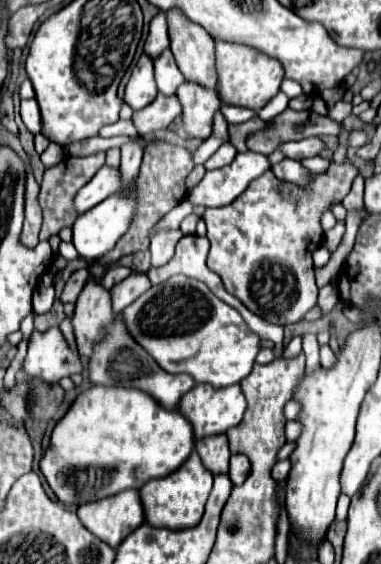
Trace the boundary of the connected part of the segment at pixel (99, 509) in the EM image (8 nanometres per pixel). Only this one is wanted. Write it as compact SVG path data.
M126 490L110 498L90 502L78 508L78 518L86 530L112 548L144 522L144 510L138 490Z

